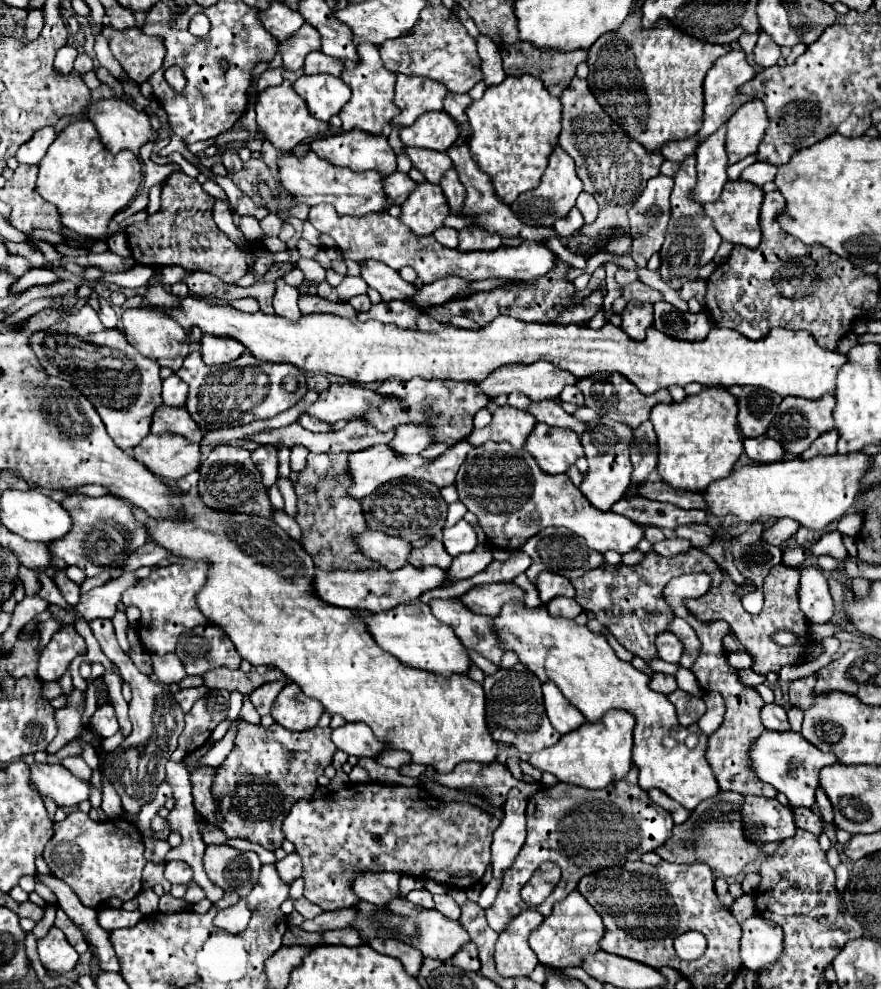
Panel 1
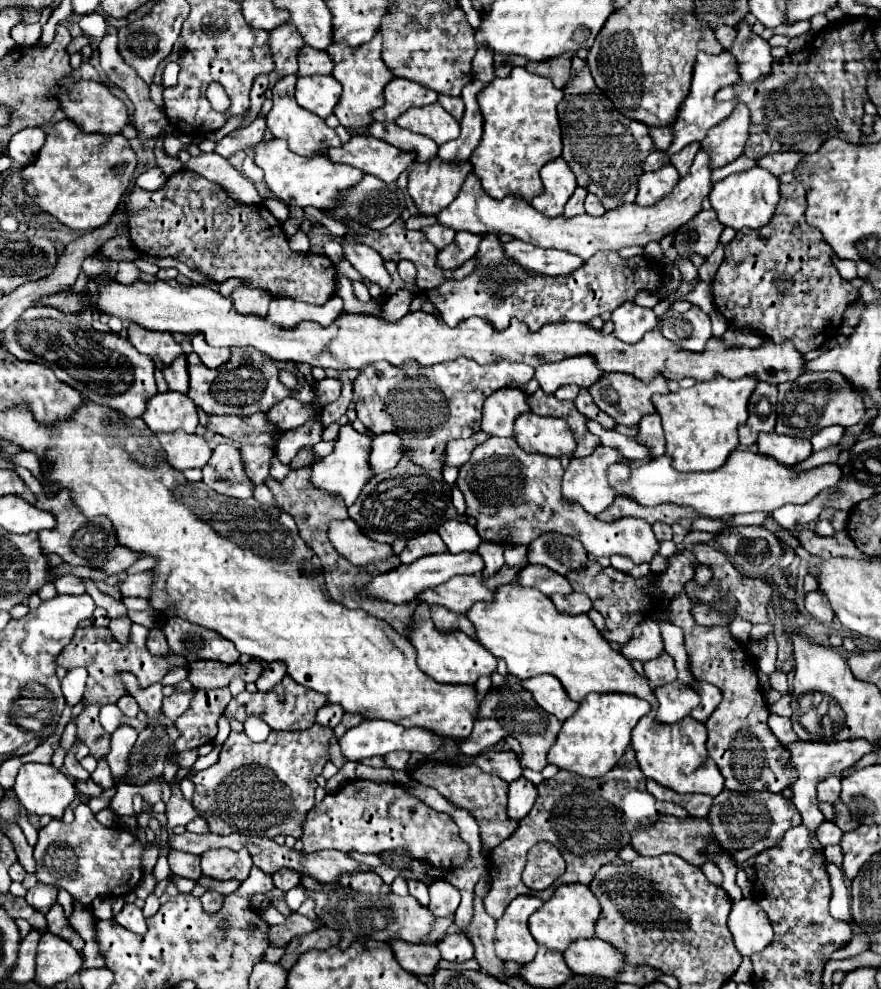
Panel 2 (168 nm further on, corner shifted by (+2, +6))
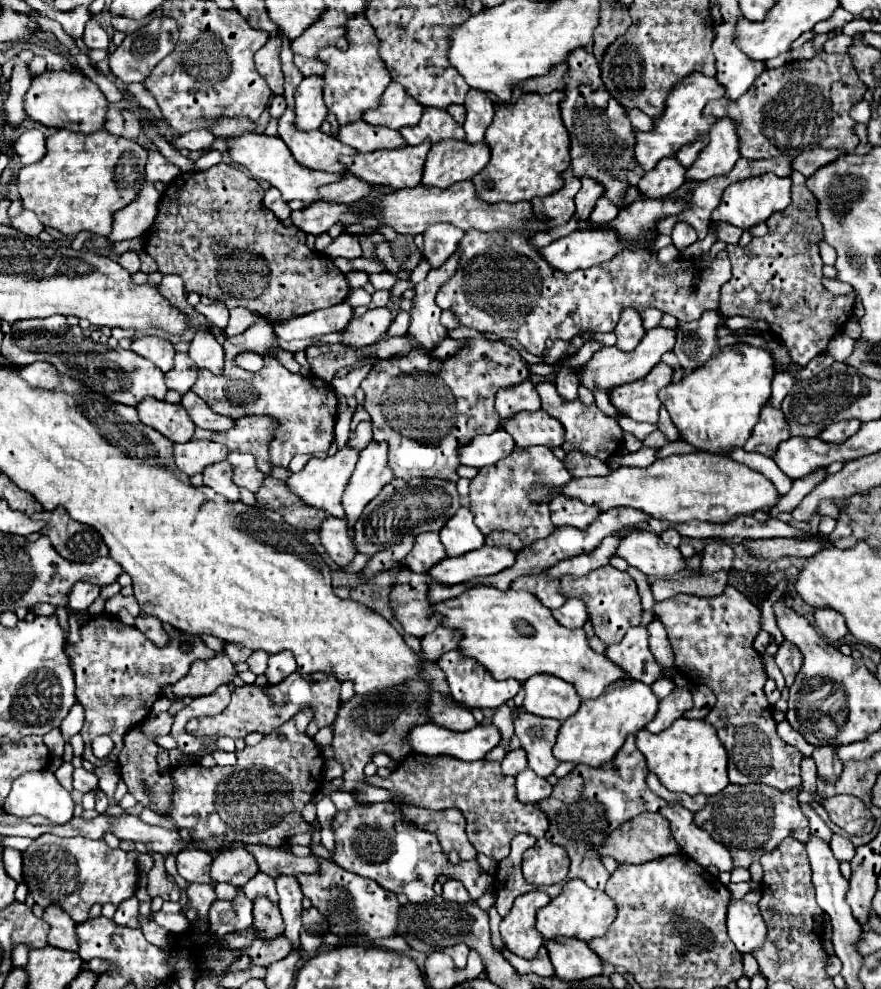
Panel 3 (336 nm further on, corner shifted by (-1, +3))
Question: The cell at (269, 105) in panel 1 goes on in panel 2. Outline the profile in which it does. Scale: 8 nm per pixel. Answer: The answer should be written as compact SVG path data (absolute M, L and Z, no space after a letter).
M286 75L282 77L274 89L272 89L272 109L270 113L266 115L266 123L268 123L268 129L274 133L274 137L278 139L286 139L288 141L288 147L298 153L298 155L304 155L304 157L312 157L312 155L324 155L330 147L340 147L342 141L340 137L336 135L334 129L330 129L324 119L312 115L310 111L304 111L296 99L294 99L294 85L296 85L296 79L298 75Z

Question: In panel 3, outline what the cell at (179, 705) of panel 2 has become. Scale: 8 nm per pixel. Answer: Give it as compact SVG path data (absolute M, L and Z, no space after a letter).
M161 712L157 716L147 718L147 722L141 724L141 730L147 734L147 738L153 740L159 734L169 734L171 726L173 726L173 716L169 712Z

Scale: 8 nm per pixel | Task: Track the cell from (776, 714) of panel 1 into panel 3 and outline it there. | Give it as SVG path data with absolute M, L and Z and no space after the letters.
M787 720L781 722L781 724L777 724L777 734L781 736L781 740L789 742L791 746L795 746L803 756L811 756L813 750L815 750L815 746L811 746L811 744L797 732L797 730L793 730L791 724L789 724Z

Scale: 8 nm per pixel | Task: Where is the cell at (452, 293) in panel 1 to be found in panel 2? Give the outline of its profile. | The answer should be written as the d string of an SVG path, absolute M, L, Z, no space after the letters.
M400 289L394 295L390 295L390 299L384 303L382 311L376 313L376 315L394 323L396 319L402 319L408 313L408 307L410 307L412 299L414 299L414 293L410 293L408 289Z

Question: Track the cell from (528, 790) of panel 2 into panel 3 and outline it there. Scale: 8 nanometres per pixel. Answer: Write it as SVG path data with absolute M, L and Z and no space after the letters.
M525 768L517 778L517 798L521 804L535 804L551 794L551 784Z

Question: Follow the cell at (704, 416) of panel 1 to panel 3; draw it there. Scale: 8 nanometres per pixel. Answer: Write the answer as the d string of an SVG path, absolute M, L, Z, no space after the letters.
M749 344L725 346L719 354L707 360L695 372L683 376L679 384L669 384L659 392L659 400L671 414L679 430L679 438L699 452L729 454L733 448L743 448L763 402L771 396L771 380L775 368L767 350Z

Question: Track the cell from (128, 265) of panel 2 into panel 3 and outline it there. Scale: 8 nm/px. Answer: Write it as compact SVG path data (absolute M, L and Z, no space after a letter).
M125 252L125 254L121 254L117 262L119 262L129 274L139 272L139 258L137 258L137 254L133 254L133 252Z

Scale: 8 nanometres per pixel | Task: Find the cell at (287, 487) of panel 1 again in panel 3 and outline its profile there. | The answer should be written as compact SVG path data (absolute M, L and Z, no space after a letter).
M247 416L239 418L235 428L227 434L213 434L211 440L225 444L231 452L249 452L259 460L259 470L271 474L273 464L269 456L269 444L279 430L279 420L271 416Z

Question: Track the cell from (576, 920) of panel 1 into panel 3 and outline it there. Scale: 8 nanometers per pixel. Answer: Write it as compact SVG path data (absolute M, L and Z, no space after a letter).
M575 878L563 886L563 892L557 898L553 898L537 912L537 930L541 932L545 942L557 940L561 936L573 936L589 942L591 938L607 932L607 926L615 920L615 914L615 904L605 892L593 890L583 880Z

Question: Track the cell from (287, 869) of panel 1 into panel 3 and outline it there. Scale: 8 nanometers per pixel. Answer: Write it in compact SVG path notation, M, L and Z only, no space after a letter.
M277 878L277 894L279 894L279 910L285 920L285 934L291 938L293 948L299 948L299 930L301 930L301 886L297 878Z

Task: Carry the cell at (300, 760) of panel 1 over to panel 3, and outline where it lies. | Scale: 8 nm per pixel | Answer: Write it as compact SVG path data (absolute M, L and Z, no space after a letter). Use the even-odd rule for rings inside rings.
M305 708L297 713L291 724L281 726L279 730L273 730L273 734L265 736L263 742L257 746L245 746L243 750L237 750L237 764L233 768L225 766L213 766L213 768L203 768L199 764L189 764L189 766L179 766L179 768L167 768L163 776L157 772L157 750L159 746L149 740L139 726L133 726L125 734L125 746L119 754L119 770L121 778L125 780L129 792L147 808L169 816L177 828L187 828L191 830L191 838L197 842L203 842L203 848L207 850L217 850L221 844L227 842L267 842L267 846L283 846L285 840L297 834L307 834L311 830L311 824L303 818L303 806L311 800L311 796L323 786L323 756L319 746L313 742L311 736L307 736L305 728L313 719L314 712L310 708ZM143 784L147 784L153 792L153 798L149 800L147 794L143 792Z

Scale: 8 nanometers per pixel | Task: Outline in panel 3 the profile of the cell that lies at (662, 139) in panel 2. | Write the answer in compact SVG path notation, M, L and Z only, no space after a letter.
M627 110L627 114L631 118L631 124L637 130L641 130L641 132L651 132L653 130L653 120L647 114L643 114L641 110Z

